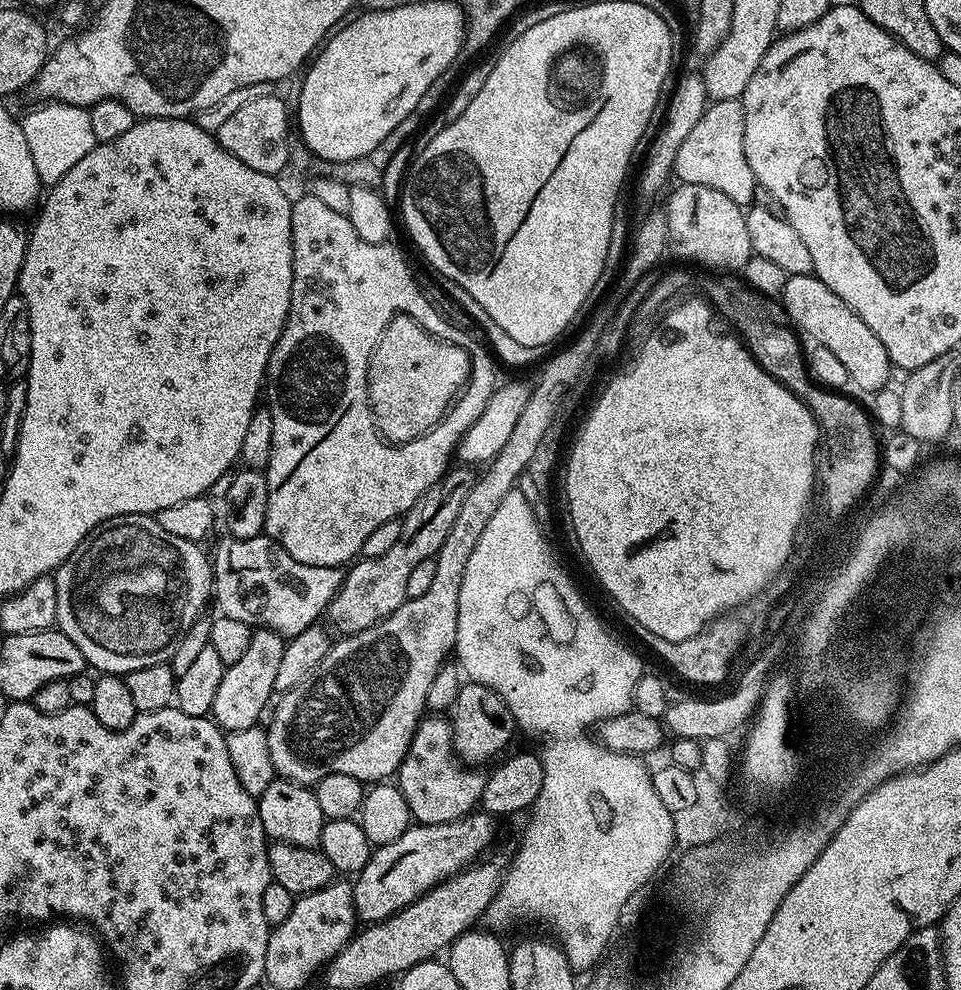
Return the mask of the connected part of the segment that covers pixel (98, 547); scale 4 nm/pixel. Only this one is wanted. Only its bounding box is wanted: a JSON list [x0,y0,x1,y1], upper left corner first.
[54,512,214,677]

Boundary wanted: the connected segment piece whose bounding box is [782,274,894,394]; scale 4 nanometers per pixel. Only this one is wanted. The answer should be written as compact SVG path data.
M816 275L789 276L782 303L788 320L805 337L808 335L814 343L821 344L844 367L854 387L871 394L889 383L888 375L894 372L894 365L886 354L886 346L878 342L878 334L874 334L874 330L870 330L870 326L866 326L866 322L862 322L862 318L858 318L858 314L854 314L854 310Z

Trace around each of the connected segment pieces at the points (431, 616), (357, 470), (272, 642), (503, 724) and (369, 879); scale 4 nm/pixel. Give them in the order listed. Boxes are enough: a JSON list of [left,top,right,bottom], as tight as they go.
[[266,344,590,786],[264,194,498,568],[210,627,285,733],[450,682,518,766],[352,810,497,925]]

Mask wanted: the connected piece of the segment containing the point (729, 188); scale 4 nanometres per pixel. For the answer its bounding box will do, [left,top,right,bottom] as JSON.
[674,100,758,206]

